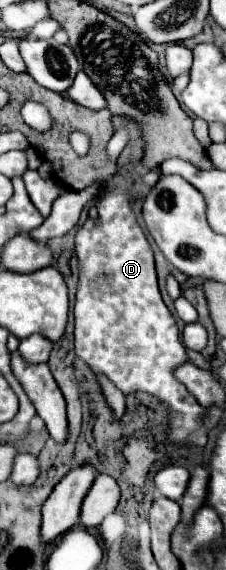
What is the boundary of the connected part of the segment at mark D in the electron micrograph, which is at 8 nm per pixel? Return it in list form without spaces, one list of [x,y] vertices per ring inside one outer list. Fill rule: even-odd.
[[[121,173],[121,175],[115,175],[113,181],[119,185],[119,189],[115,189],[115,187],[105,187],[105,189],[109,189],[109,193],[105,193],[105,197],[101,199],[101,203],[97,205],[99,219],[97,219],[97,221],[87,219],[87,223],[79,229],[79,233],[77,233],[77,237],[75,237],[75,251],[77,251],[77,257],[79,257],[79,269],[81,269],[81,275],[79,275],[79,291],[77,291],[75,311],[73,311],[73,315],[75,315],[75,355],[77,355],[79,359],[83,359],[83,361],[93,369],[93,373],[103,373],[103,375],[107,375],[123,393],[145,391],[145,393],[149,393],[149,395],[159,397],[159,399],[161,399],[163,403],[167,403],[169,409],[171,409],[171,425],[169,425],[167,437],[169,437],[171,441],[177,441],[177,443],[193,443],[193,445],[203,447],[203,445],[207,443],[207,431],[205,431],[203,423],[201,423],[201,417],[203,417],[203,413],[205,413],[205,407],[201,407],[201,405],[197,403],[197,399],[185,389],[185,385],[181,385],[181,383],[171,375],[171,371],[173,371],[179,363],[185,363],[185,361],[187,361],[187,355],[185,355],[183,343],[179,341],[179,331],[177,331],[175,319],[171,317],[171,313],[169,313],[169,309],[165,307],[165,303],[163,303],[163,299],[161,299],[161,293],[159,293],[157,273],[155,273],[155,263],[153,263],[153,251],[151,251],[151,247],[149,247],[149,243],[147,243],[143,231],[139,229],[139,225],[137,225],[137,221],[135,221],[135,215],[131,213],[131,205],[129,205],[129,197],[127,197],[129,179],[125,177],[125,173]]]

